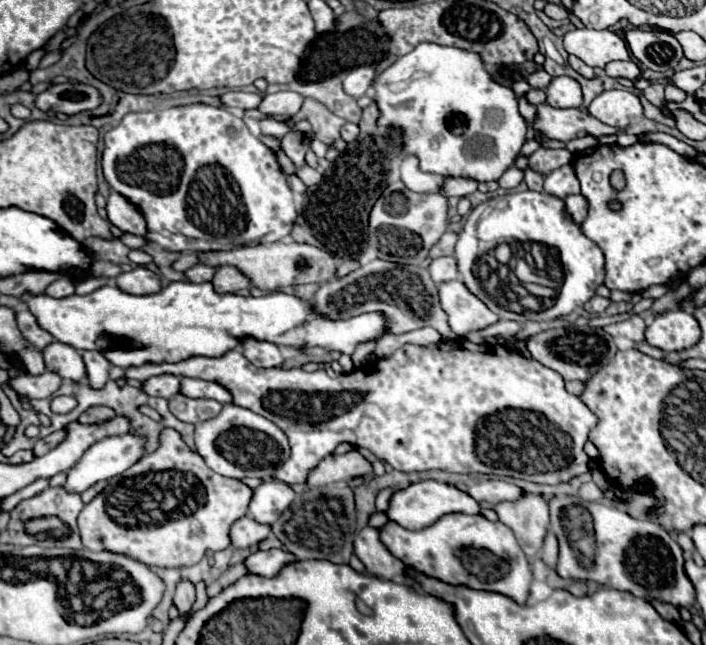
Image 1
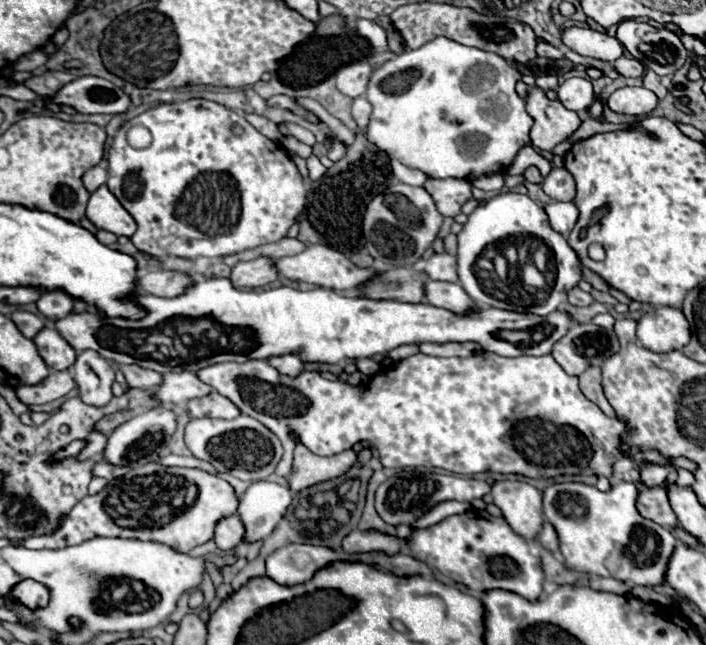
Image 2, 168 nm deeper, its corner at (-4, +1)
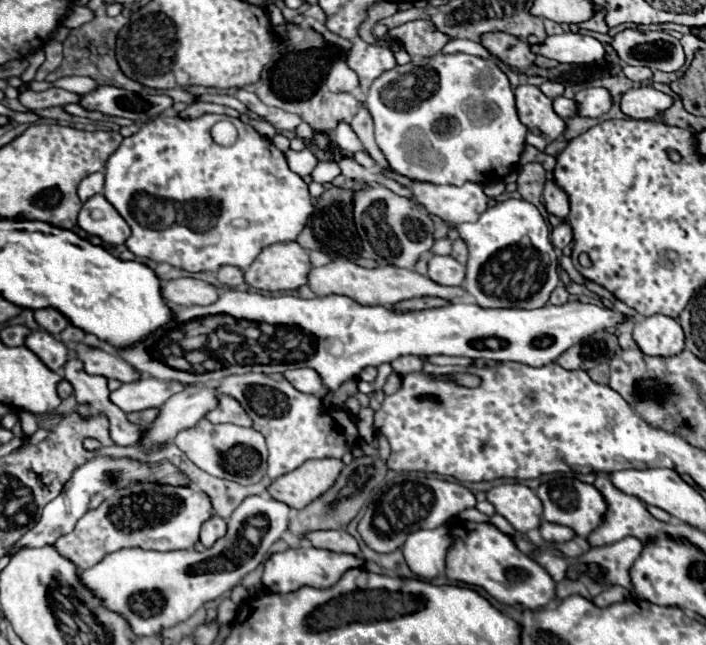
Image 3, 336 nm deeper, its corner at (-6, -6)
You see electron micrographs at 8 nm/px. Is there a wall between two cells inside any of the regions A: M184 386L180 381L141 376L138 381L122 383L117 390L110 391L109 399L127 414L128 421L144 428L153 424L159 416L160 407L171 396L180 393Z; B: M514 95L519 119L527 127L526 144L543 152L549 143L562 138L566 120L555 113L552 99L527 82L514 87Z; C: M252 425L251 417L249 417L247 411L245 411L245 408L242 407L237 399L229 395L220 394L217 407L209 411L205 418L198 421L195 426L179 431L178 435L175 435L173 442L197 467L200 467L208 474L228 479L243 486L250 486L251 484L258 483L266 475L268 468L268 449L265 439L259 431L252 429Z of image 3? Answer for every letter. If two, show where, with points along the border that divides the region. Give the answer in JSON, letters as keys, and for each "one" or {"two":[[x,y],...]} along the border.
{"A":{"two":[[159,408],[143,408],[130,411],[127,414]]},"B":"one","C":{"two":[[205,418],[214,423],[234,423],[251,428]]}}

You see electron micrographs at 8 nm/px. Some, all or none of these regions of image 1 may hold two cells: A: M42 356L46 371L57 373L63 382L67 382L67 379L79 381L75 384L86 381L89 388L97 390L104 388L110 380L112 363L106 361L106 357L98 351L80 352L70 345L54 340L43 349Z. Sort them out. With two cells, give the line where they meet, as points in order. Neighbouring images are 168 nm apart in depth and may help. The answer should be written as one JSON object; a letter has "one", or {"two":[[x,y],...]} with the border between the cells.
{"A":{"two":[[81,352],[84,366],[86,380]]}}

